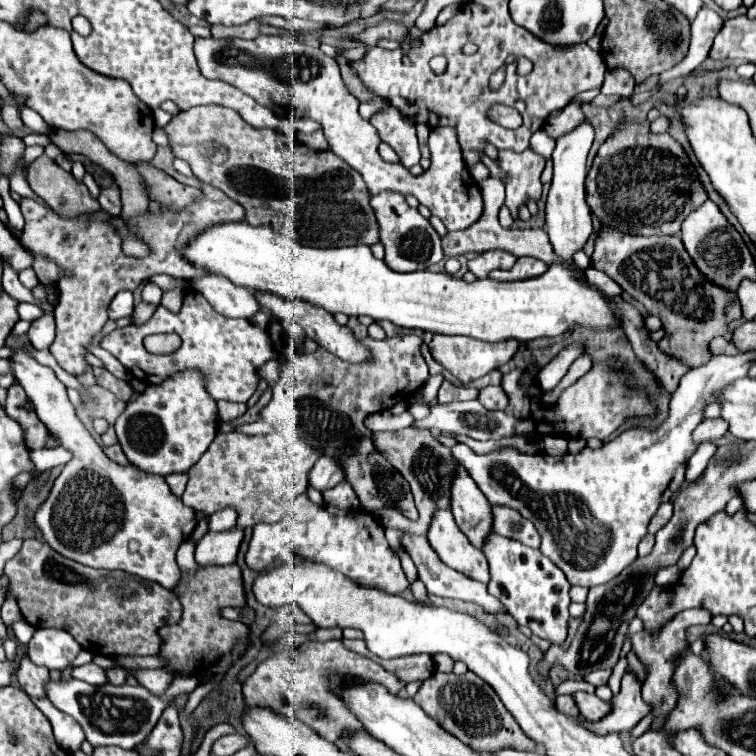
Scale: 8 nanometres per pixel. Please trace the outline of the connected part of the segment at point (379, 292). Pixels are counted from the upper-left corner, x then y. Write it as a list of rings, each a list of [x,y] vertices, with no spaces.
[[[245,220],[241,222],[223,222],[213,224],[199,232],[185,248],[181,248],[181,256],[205,270],[207,274],[223,276],[231,280],[235,286],[251,290],[251,292],[269,292],[289,302],[305,300],[313,306],[321,306],[327,312],[343,312],[347,316],[371,316],[373,320],[389,320],[401,328],[421,328],[433,334],[461,334],[471,336],[485,342],[499,342],[507,338],[515,338],[521,342],[529,342],[543,336],[559,336],[573,328],[575,324],[583,324],[589,328],[611,328],[617,318],[613,316],[609,302],[591,288],[581,276],[573,276],[569,268],[563,264],[553,264],[539,278],[519,280],[519,282],[497,282],[491,278],[475,280],[473,284],[463,278],[455,278],[445,272],[409,272],[401,274],[391,270],[383,260],[373,258],[369,246],[351,246],[343,248],[309,248],[287,236],[281,236],[269,226],[251,226]]]

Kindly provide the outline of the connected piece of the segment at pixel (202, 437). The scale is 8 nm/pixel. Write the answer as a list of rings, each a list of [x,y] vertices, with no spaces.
[[[179,372],[163,384],[147,386],[147,390],[129,402],[115,422],[115,432],[127,460],[151,474],[187,472],[209,448],[217,434],[217,404],[203,386],[199,372]]]

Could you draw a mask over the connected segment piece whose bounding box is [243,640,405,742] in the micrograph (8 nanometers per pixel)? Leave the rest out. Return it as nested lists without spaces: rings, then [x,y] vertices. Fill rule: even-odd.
[[[341,640],[307,642],[303,646],[305,646],[305,650],[301,650],[299,658],[291,658],[285,652],[279,652],[279,654],[269,656],[255,668],[255,672],[243,682],[243,698],[245,698],[247,706],[263,706],[277,714],[297,718],[297,720],[309,724],[309,728],[313,728],[325,740],[335,742],[337,738],[341,738],[341,728],[361,730],[361,724],[345,708],[345,702],[329,690],[329,676],[379,682],[391,694],[397,694],[405,686],[399,680],[395,680],[395,676],[391,676],[391,672],[383,670],[377,662],[347,650]]]

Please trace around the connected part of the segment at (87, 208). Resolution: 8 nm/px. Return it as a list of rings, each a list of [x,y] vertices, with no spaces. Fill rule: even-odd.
[[[49,156],[29,164],[29,186],[61,216],[77,216],[85,212],[97,212],[99,202],[89,194],[83,182],[77,182],[71,172],[65,172]]]

